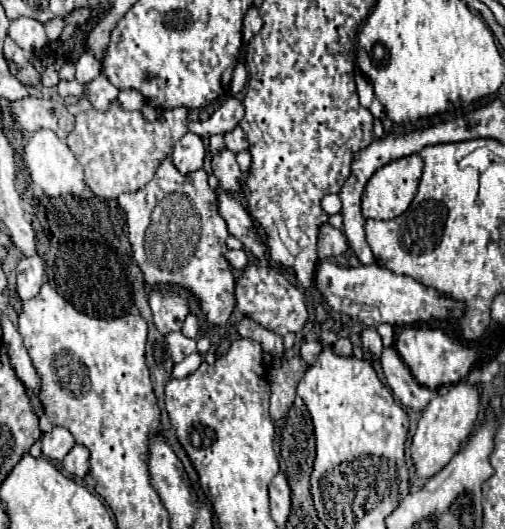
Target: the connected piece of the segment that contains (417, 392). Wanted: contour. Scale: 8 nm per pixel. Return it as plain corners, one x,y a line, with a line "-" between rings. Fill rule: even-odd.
391,347
383,349
381,367
383,367
383,375
385,375
387,385
393,391
393,395
405,407
411,407
415,413
421,413
427,407
429,399
433,397
433,391
427,387
421,387
413,379
413,375
409,375
409,369
405,367
405,363
401,363
401,357

